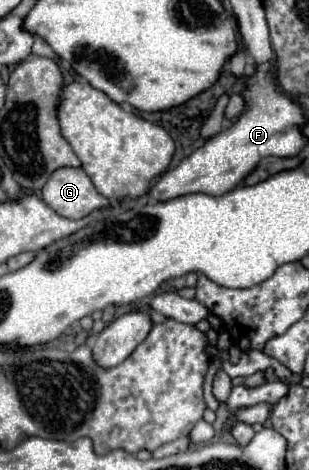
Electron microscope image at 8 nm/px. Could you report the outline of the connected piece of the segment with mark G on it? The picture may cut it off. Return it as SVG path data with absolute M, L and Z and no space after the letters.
M81 168L55 170L43 186L41 196L47 206L65 218L83 218L97 208L109 206L109 200L95 190Z

